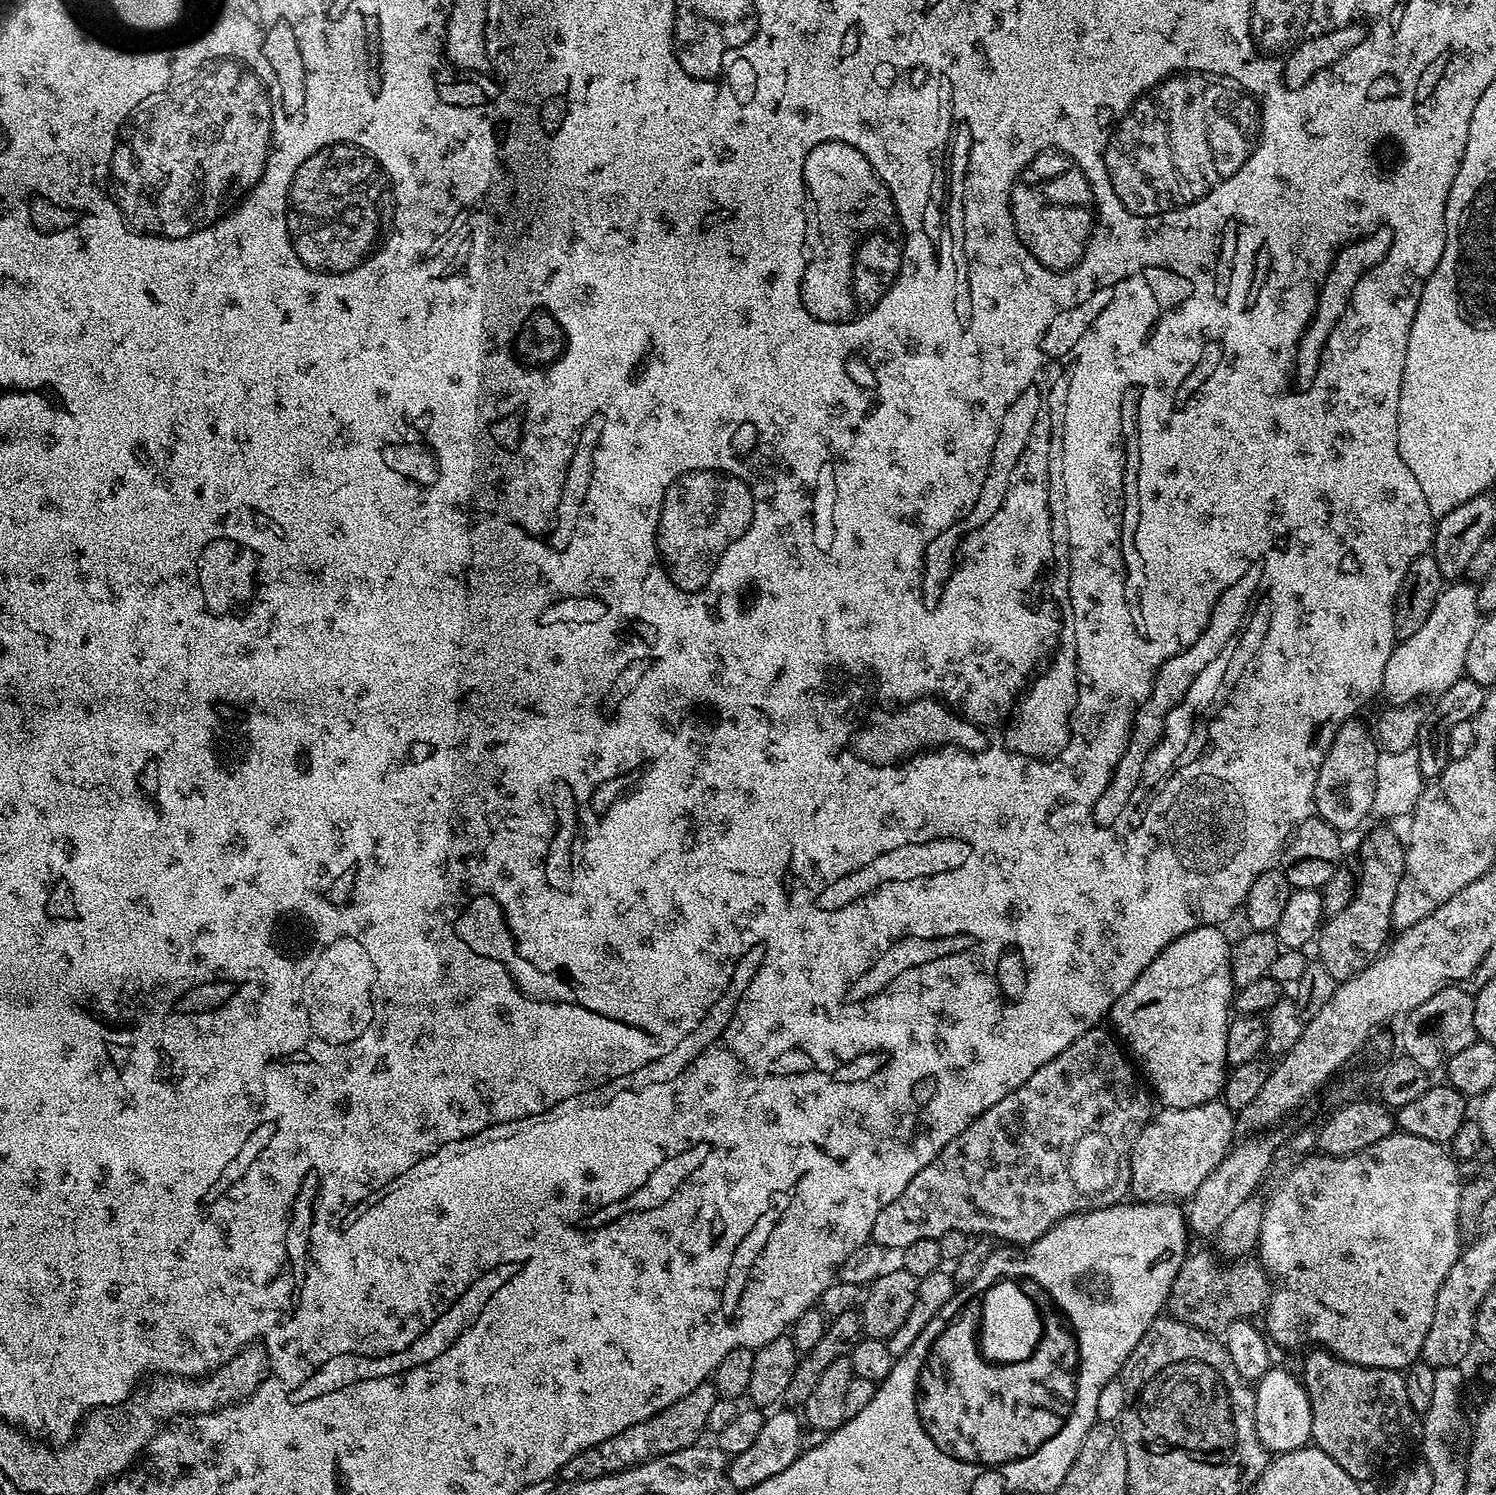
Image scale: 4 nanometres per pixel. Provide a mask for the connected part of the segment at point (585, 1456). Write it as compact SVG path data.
M705 1382L694 1386L694 1390L686 1394L686 1398L678 1398L678 1402L666 1406L666 1410L638 1422L632 1428L614 1434L614 1438L606 1438L606 1442L574 1454L574 1458L570 1458L570 1462L566 1462L562 1470L563 1479L602 1478L609 1472L623 1472L626 1468L637 1467L654 1456L665 1456L674 1450L693 1447L699 1441L696 1439L708 1428L710 1409L717 1398L715 1383Z

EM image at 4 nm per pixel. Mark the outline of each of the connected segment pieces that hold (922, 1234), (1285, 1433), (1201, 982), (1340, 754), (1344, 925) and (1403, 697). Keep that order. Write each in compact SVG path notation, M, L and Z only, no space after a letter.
M1097 1026L1086 1034L1074 1038L1074 1042L1070 1042L1070 1046L1066 1046L1066 1050L1062 1050L1062 1054L1058 1054L1050 1062L1046 1062L1046 1066L1034 1070L1034 1074L1030 1074L1030 1078L1026 1078L1026 1082L1022 1082L1022 1086L1018 1086L1018 1090L1006 1094L1006 1098L1002 1098L1002 1102L994 1102L994 1106L990 1106L990 1110L986 1110L981 1116L974 1118L974 1122L970 1122L970 1126L966 1126L966 1130L962 1130L962 1134L955 1136L930 1163L922 1166L922 1170L918 1170L918 1174L914 1174L914 1178L910 1178L906 1190L902 1190L902 1194L898 1194L898 1198L894 1198L894 1202L890 1202L890 1206L883 1208L878 1214L878 1218L874 1218L874 1230L870 1240L875 1244L880 1244L885 1250L892 1250L892 1248L903 1250L906 1246L910 1246L910 1242L918 1242L921 1238L939 1240L942 1234L946 1234L946 1230L962 1230L973 1237L997 1236L1000 1242L1007 1242L1012 1246L1023 1246L1042 1238L1042 1234L1046 1234L1056 1223L1068 1216L1073 1216L1075 1212L1089 1212L1091 1208L1105 1208L1111 1204L1121 1203L1129 1195L1132 1182L1130 1174L1132 1147L1138 1134L1147 1126L1153 1108L1151 1102L1148 1101L1149 1089L1142 1083L1141 1077L1138 1075L1137 1069L1130 1063L1125 1049L1121 1047L1117 1037L1111 1031L1103 1032L1102 1029L1103 1027Z
M1279 1366L1269 1368L1267 1374L1255 1385L1252 1417L1256 1423L1256 1437L1268 1449L1269 1453L1293 1452L1305 1447L1312 1439L1312 1407L1310 1406L1310 1398L1306 1394L1303 1383L1297 1377L1295 1380L1286 1369L1279 1368Z
M1216 926L1207 928L1195 928L1186 934L1182 934L1178 938L1174 938L1174 942L1170 942L1166 946L1166 950L1162 950L1158 954L1158 958L1154 958L1154 962L1150 962L1150 966L1146 966L1146 970L1142 970L1142 974L1138 974L1138 978L1130 986L1130 990L1126 990L1126 994L1122 994L1114 1002L1110 1013L1111 1027L1114 1029L1115 1035L1126 1045L1127 1051L1134 1057L1135 1063L1142 1069L1143 1075L1148 1075L1147 1083L1150 1085L1151 1091L1160 1095L1160 1104L1166 1108L1189 1108L1190 1106L1198 1106L1205 1104L1208 1100L1215 1100L1221 1095L1226 1079L1226 1069L1229 1067L1226 1058L1226 1034L1228 1033L1228 1021L1230 1019L1230 1009L1234 1004L1234 985L1232 983L1232 944L1230 940L1220 933L1221 929Z
M1360 718L1345 720L1318 770L1316 789L1312 795L1315 815L1341 834L1354 831L1364 819L1371 817L1379 756L1373 729L1369 725L1367 728Z
M1376 828L1368 836L1368 841L1364 844L1364 861L1360 864L1360 885L1356 888L1356 893L1348 900L1348 905L1341 912L1336 912L1327 917L1326 923L1318 933L1318 945L1320 944L1320 956L1318 963L1330 974L1337 982L1343 982L1354 978L1366 966L1370 966L1376 961L1376 957L1384 951L1389 943L1390 935L1388 931L1393 931L1392 911L1394 910L1394 898L1398 894L1398 882L1402 882L1404 873L1404 853L1405 845L1388 828Z
M1454 582L1445 587L1425 625L1393 647L1380 691L1389 705L1403 706L1417 703L1424 696L1439 696L1465 675L1466 654L1480 621L1476 591L1468 582Z

